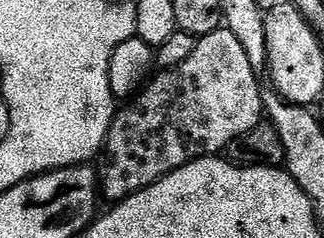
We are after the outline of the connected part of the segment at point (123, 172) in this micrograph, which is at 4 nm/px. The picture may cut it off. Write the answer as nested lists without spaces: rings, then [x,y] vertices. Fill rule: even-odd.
[[[221,28],[203,35],[197,41],[193,54],[183,64],[178,64],[178,68],[173,70],[160,70],[125,105],[129,106],[125,110],[123,107],[113,118],[112,127],[108,129],[108,139],[102,147],[104,167],[99,167],[98,170],[99,193],[103,197],[105,194],[109,203],[115,204],[182,168],[195,158],[207,158],[227,151],[228,145],[235,138],[251,132],[255,126],[261,125],[265,117],[260,81],[250,66],[245,49],[238,44],[233,32]]]

